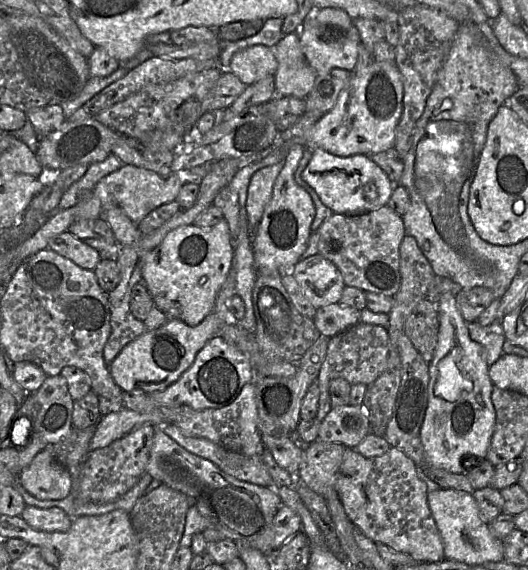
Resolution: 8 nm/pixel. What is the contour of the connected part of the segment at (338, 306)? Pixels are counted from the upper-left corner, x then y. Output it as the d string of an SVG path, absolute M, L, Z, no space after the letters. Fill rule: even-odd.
M340 302L331 303L317 308L313 321L321 334L333 337L359 323L360 310Z

